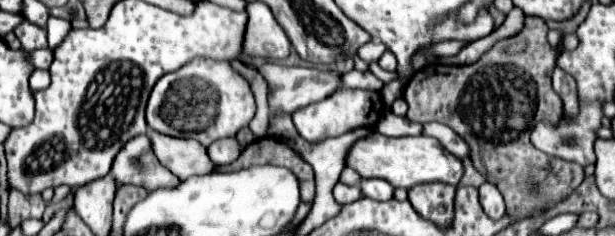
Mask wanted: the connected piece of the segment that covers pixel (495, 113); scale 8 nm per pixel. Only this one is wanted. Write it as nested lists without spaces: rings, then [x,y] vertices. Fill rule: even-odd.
[[[525,16],[523,22],[523,30],[513,36],[513,38],[505,38],[499,40],[489,52],[485,52],[485,56],[481,56],[481,60],[477,60],[471,66],[447,66],[447,64],[429,64],[423,70],[415,72],[413,78],[409,80],[409,84],[405,86],[403,98],[409,104],[409,112],[407,118],[413,122],[441,122],[449,128],[453,128],[473,150],[473,166],[487,178],[487,182],[495,184],[499,188],[499,192],[505,198],[507,204],[507,212],[511,218],[521,220],[533,214],[539,214],[541,210],[549,208],[551,204],[557,204],[559,200],[563,200],[565,196],[569,196],[585,178],[585,170],[579,164],[573,162],[565,162],[561,158],[551,158],[545,152],[533,148],[531,140],[529,140],[529,132],[533,130],[533,124],[537,120],[553,120],[557,122],[563,116],[563,102],[561,98],[555,94],[555,90],[551,88],[551,74],[555,70],[555,60],[561,52],[561,46],[551,46],[547,42],[547,30],[545,30],[545,22],[541,18],[535,16]],[[519,40],[527,40],[529,48],[523,54],[517,56],[507,56],[503,54],[503,48],[519,42]],[[531,178],[537,182],[537,186],[541,188],[537,196],[529,196],[529,184]]]

